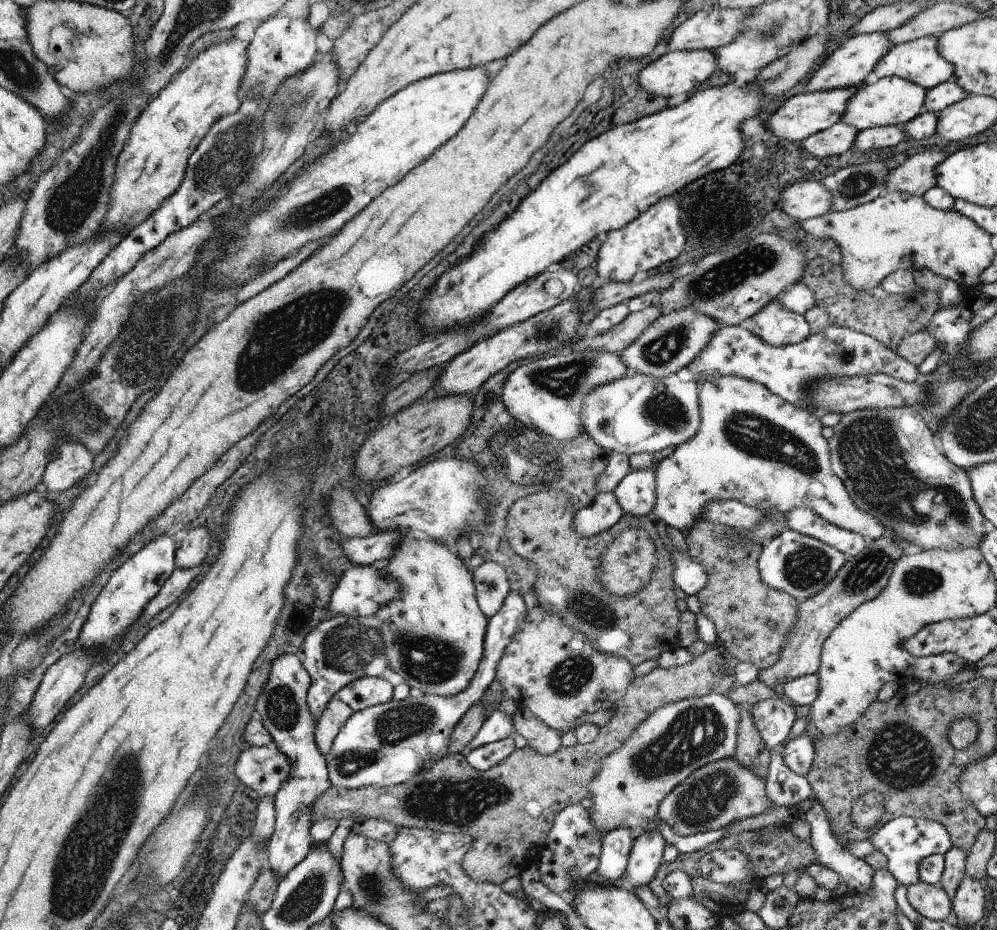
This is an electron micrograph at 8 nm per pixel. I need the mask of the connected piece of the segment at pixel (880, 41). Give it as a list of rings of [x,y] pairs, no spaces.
[[[886,32],[865,33],[852,36],[842,46],[838,46],[830,56],[826,57],[824,64],[812,74],[808,85],[802,92],[817,92],[822,90],[835,90],[836,88],[848,88],[848,86],[861,87],[865,84],[866,77],[874,71],[876,64],[892,50],[892,44],[888,40]]]

